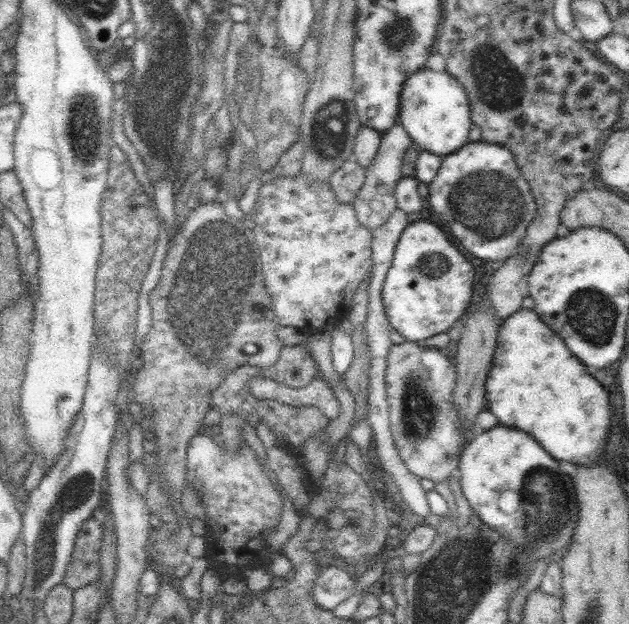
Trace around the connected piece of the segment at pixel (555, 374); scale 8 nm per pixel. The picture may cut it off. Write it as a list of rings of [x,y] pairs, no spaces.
[[[523,305],[512,316],[509,316],[504,324],[500,325],[499,335],[497,336],[497,345],[493,356],[493,363],[489,370],[485,384],[486,407],[491,411],[500,423],[504,426],[512,426],[518,430],[526,431],[545,449],[548,454],[557,461],[569,461],[569,463],[585,464],[591,467],[593,464],[598,464],[603,455],[606,455],[607,439],[609,439],[609,425],[611,425],[611,405],[609,405],[609,393],[603,389],[603,385],[587,373],[585,365],[571,353],[564,339],[557,335],[546,323],[541,321],[539,315],[531,307]]]

